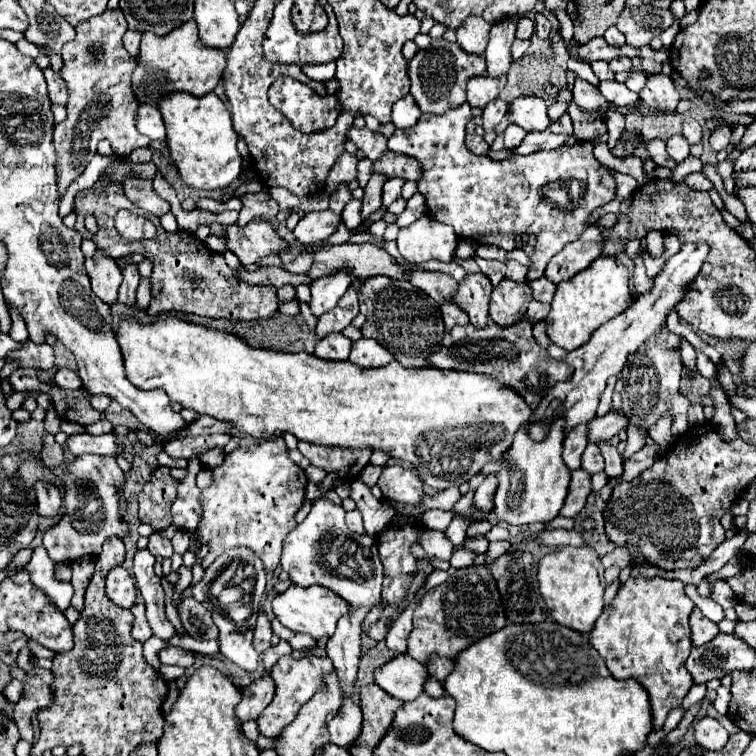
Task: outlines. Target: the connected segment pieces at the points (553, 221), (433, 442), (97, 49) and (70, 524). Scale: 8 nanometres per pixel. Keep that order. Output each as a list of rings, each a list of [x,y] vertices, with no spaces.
[[[464,102],[462,106],[458,108],[452,108],[452,110],[446,110],[444,114],[422,114],[420,120],[412,126],[412,128],[404,128],[404,130],[396,130],[390,140],[388,140],[388,150],[396,152],[396,154],[406,154],[406,156],[412,156],[416,158],[420,164],[422,164],[422,180],[418,182],[418,192],[424,194],[426,198],[426,206],[428,206],[428,212],[432,218],[436,218],[438,222],[442,224],[448,224],[454,228],[454,232],[460,236],[460,238],[472,238],[476,240],[478,244],[494,244],[498,248],[504,248],[504,250],[512,250],[516,246],[516,236],[526,232],[526,234],[536,234],[538,242],[536,242],[536,264],[528,270],[528,280],[536,280],[536,278],[542,278],[544,276],[544,270],[546,270],[546,264],[548,260],[558,254],[562,250],[562,246],[566,246],[568,242],[574,242],[576,238],[580,238],[580,234],[588,228],[588,216],[594,212],[594,208],[602,206],[602,204],[608,204],[616,198],[616,182],[614,178],[610,176],[608,168],[602,166],[594,156],[592,156],[592,148],[594,144],[592,142],[576,142],[574,146],[564,146],[564,148],[558,148],[558,150],[550,150],[550,152],[536,152],[536,154],[528,154],[528,156],[520,156],[520,154],[514,154],[512,158],[508,160],[492,160],[488,156],[476,156],[472,154],[466,144],[464,144],[464,138],[462,138],[462,128],[466,128],[466,124],[472,120],[472,112],[470,112],[470,106],[468,102]]]
[[[124,318],[120,322],[116,338],[118,338],[118,344],[122,348],[126,376],[128,376],[128,380],[134,386],[138,386],[142,390],[160,388],[160,390],[164,390],[170,396],[172,402],[178,402],[182,408],[190,408],[190,410],[194,410],[198,414],[206,414],[206,416],[230,422],[236,430],[240,430],[242,434],[250,434],[256,440],[268,440],[280,430],[280,432],[294,434],[298,440],[310,442],[310,444],[318,444],[318,446],[382,450],[390,458],[396,458],[396,460],[412,464],[412,468],[420,474],[420,478],[428,486],[432,486],[436,490],[446,490],[450,486],[460,486],[460,484],[468,482],[474,474],[478,474],[482,470],[482,466],[486,466],[488,462],[496,462],[506,450],[510,450],[514,434],[518,432],[518,428],[524,426],[530,420],[530,404],[526,404],[526,400],[520,394],[516,394],[516,390],[512,390],[512,386],[504,386],[504,384],[496,382],[496,378],[492,378],[488,374],[460,372],[460,370],[440,370],[440,368],[434,368],[434,366],[428,366],[428,368],[404,368],[396,360],[390,362],[388,366],[382,366],[382,368],[360,368],[360,366],[356,366],[356,364],[352,364],[348,360],[346,362],[320,360],[320,358],[316,358],[316,356],[312,356],[308,352],[284,354],[284,352],[274,352],[274,350],[250,348],[240,338],[236,338],[232,334],[210,330],[210,328],[196,326],[196,324],[188,324],[188,322],[182,322],[178,318],[166,318],[166,320],[156,322],[156,324],[138,324],[136,320]]]
[[[106,10],[96,18],[84,20],[76,26],[76,38],[62,48],[64,68],[62,78],[66,80],[70,100],[66,104],[68,118],[54,126],[54,146],[56,146],[56,170],[60,194],[66,192],[68,184],[82,174],[86,164],[96,154],[96,144],[106,138],[112,144],[114,154],[128,156],[132,150],[148,146],[150,138],[140,134],[136,128],[138,102],[130,88],[130,76],[134,70],[134,58],[122,46],[122,36],[128,30],[124,14],[116,10]]]
[[[84,454],[76,458],[66,466],[62,482],[66,488],[64,514],[44,534],[44,546],[54,562],[74,562],[86,554],[98,556],[108,536],[124,538],[128,534],[130,528],[118,514],[118,488],[124,482],[124,472],[112,456]]]

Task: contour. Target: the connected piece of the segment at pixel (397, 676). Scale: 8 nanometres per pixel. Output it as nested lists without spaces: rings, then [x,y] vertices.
[[[398,654],[394,660],[386,662],[380,670],[374,672],[376,684],[390,696],[400,698],[404,702],[414,700],[422,692],[428,678],[430,672],[426,664],[416,662],[408,654]]]

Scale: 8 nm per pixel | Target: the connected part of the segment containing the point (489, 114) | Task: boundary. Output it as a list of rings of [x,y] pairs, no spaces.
[[[496,98],[492,104],[488,104],[484,108],[484,112],[482,112],[482,130],[484,130],[484,134],[498,126],[498,122],[504,118],[506,110],[508,110],[508,104],[500,98]]]

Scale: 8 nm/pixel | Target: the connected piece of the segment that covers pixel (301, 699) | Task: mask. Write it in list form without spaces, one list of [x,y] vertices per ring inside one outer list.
[[[282,656],[274,668],[272,668],[272,680],[276,686],[274,698],[268,704],[268,708],[264,710],[264,714],[258,718],[258,730],[262,736],[276,736],[280,734],[280,730],[284,730],[296,716],[298,710],[318,692],[326,690],[326,682],[324,676],[328,676],[332,672],[332,662],[328,662],[328,658],[318,658],[318,656],[306,656],[300,660],[294,660],[292,656]]]

